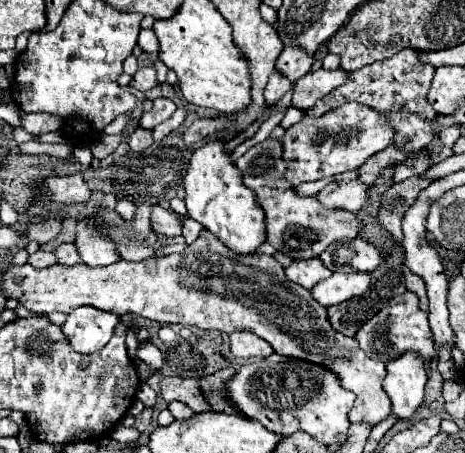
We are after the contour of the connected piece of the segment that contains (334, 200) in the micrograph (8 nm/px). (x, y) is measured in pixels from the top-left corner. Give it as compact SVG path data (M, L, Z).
M360 180L330 182L316 194L316 200L330 210L358 212L368 198L368 188Z

